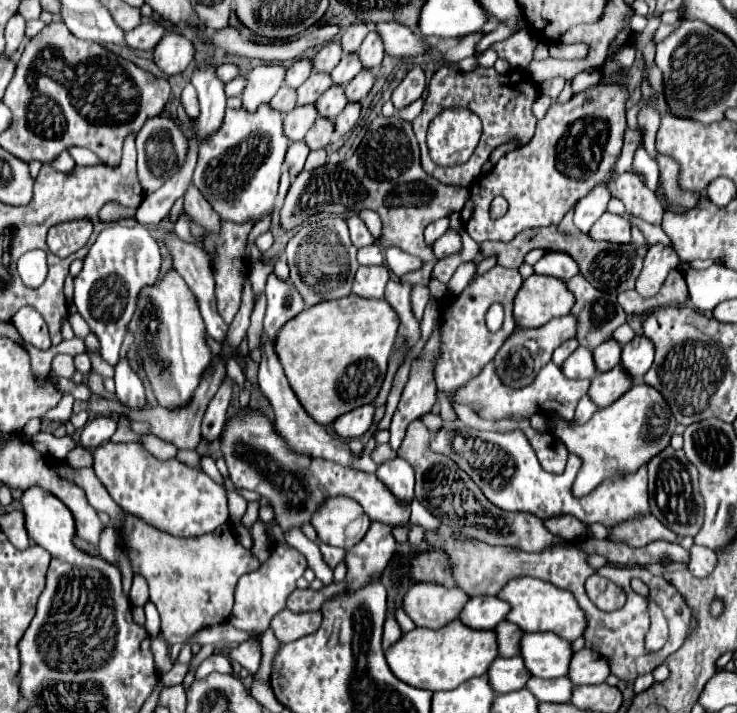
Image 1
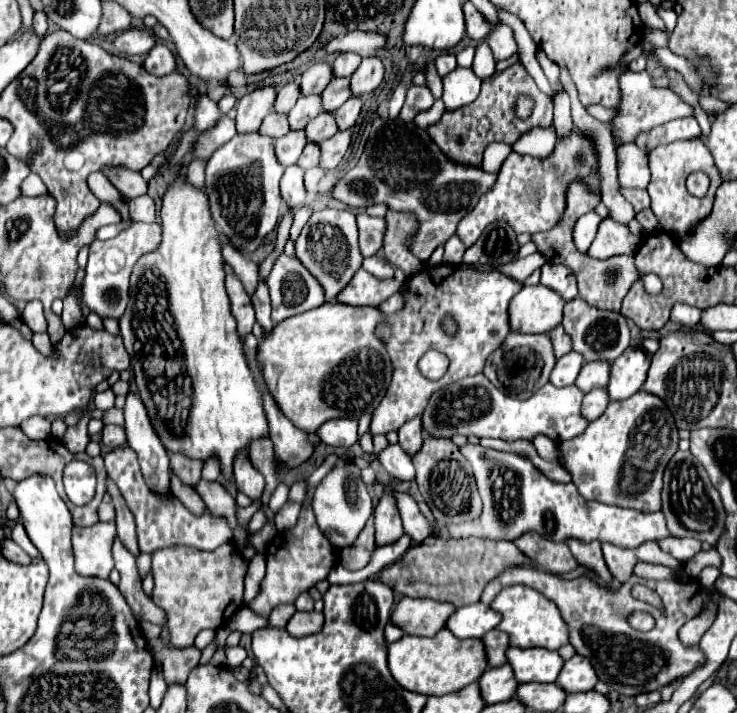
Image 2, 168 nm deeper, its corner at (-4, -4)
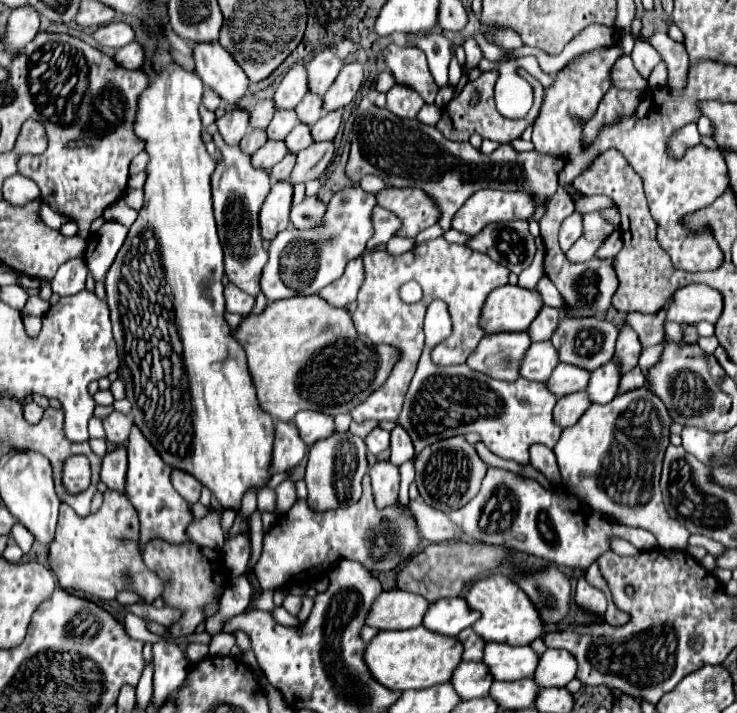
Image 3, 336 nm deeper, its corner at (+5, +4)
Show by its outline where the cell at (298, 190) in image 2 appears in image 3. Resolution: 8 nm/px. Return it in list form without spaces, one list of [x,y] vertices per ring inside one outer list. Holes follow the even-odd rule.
[[[289,181],[273,183],[271,193],[267,195],[259,223],[261,223],[261,235],[263,239],[273,239],[279,231],[285,231],[289,225],[289,211],[291,211],[291,201],[293,201],[293,185]]]

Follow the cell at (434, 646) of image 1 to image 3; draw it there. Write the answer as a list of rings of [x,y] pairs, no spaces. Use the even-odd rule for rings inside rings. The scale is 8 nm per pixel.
[[[425,625],[407,631],[379,631],[365,649],[365,663],[373,677],[393,691],[427,689],[451,679],[451,671],[461,663],[463,645],[455,637],[431,633]]]

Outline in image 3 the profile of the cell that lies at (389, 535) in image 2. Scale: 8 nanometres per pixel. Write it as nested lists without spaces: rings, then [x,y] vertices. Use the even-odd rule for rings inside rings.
[[[377,461],[371,469],[371,485],[373,485],[373,497],[375,507],[385,509],[397,503],[399,493],[399,467],[391,461]]]

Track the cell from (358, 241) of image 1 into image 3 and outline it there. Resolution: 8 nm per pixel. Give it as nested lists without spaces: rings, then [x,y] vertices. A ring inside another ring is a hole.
[[[375,207],[375,211],[373,211],[373,229],[375,229],[375,233],[369,239],[367,249],[375,249],[379,245],[385,245],[399,227],[401,227],[401,221],[395,215],[391,215],[391,211],[387,211],[383,207]]]

